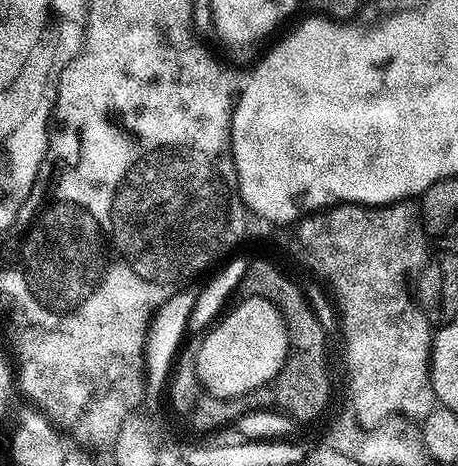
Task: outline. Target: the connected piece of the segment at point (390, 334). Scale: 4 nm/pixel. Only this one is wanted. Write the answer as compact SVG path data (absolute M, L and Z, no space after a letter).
M411 200L391 202L387 206L335 204L330 208L308 213L298 223L303 228L303 239L307 241L310 252L320 256L318 260L322 262L325 274L334 281L338 298L343 300L343 310L347 310L347 338L351 338L351 373L355 374L353 385L355 387L355 406L359 410L358 425L362 429L365 428L364 431L370 432L382 424L386 418L392 416L406 416L412 420L421 420L425 416L429 416L429 412L434 410L437 405L437 399L431 387L431 339L433 337L433 327L421 312L421 308L413 293L413 283L416 281L419 271L423 269L423 265L429 261L429 253L427 254L429 239L423 230L420 207Z

